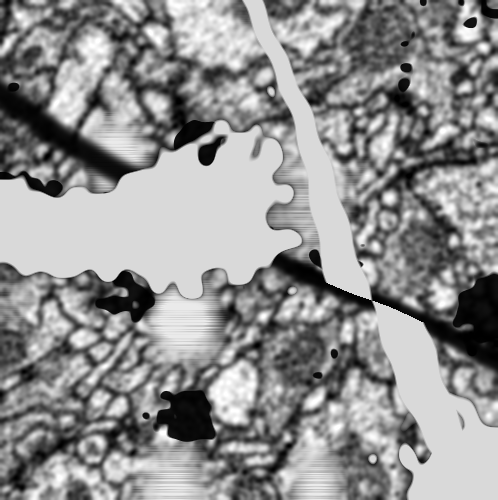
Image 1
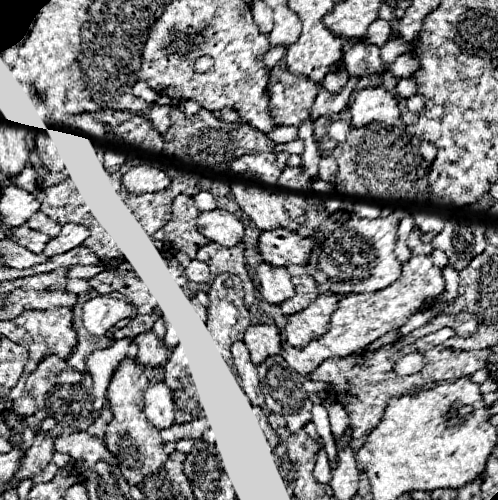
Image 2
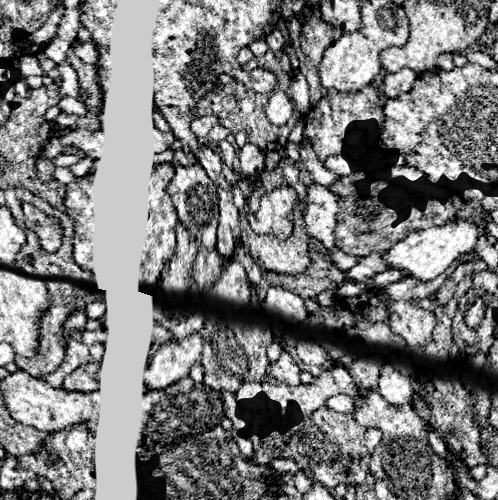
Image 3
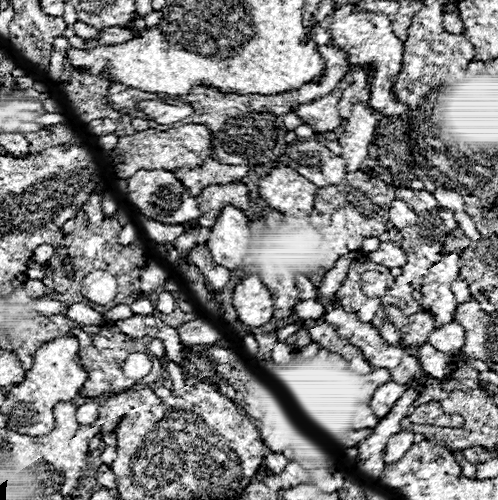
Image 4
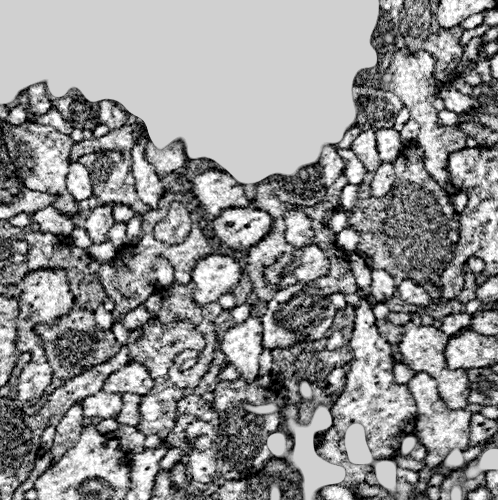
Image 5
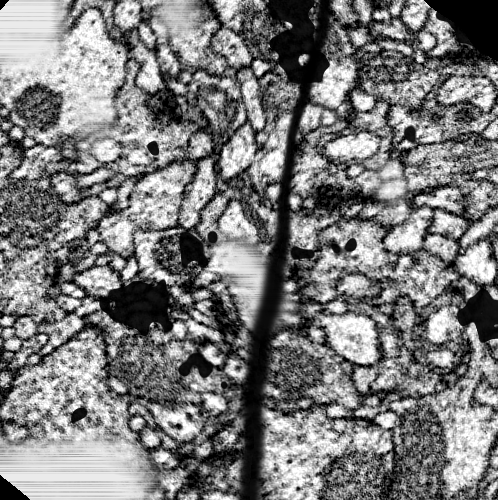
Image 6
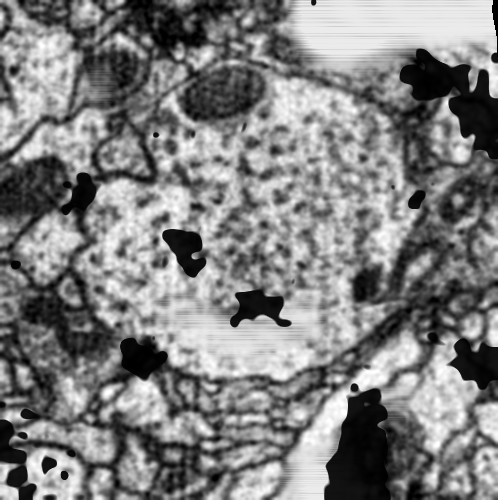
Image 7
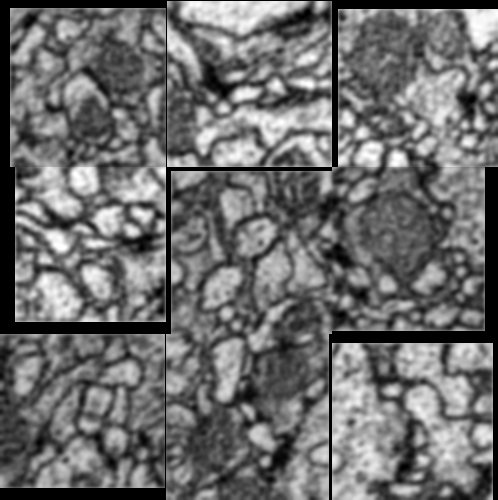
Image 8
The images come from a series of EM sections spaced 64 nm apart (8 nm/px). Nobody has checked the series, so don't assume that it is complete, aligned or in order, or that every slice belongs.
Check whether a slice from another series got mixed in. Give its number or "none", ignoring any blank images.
7

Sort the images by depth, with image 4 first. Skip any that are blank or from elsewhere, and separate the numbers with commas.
4, 3, 1, 6, 2, 8, 5

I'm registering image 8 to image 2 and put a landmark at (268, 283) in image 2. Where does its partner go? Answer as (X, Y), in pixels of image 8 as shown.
(232, 214)

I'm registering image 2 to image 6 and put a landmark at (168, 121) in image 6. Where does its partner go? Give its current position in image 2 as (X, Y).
(330, 385)

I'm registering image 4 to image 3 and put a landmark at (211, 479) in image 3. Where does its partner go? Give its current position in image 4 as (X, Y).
(457, 151)

